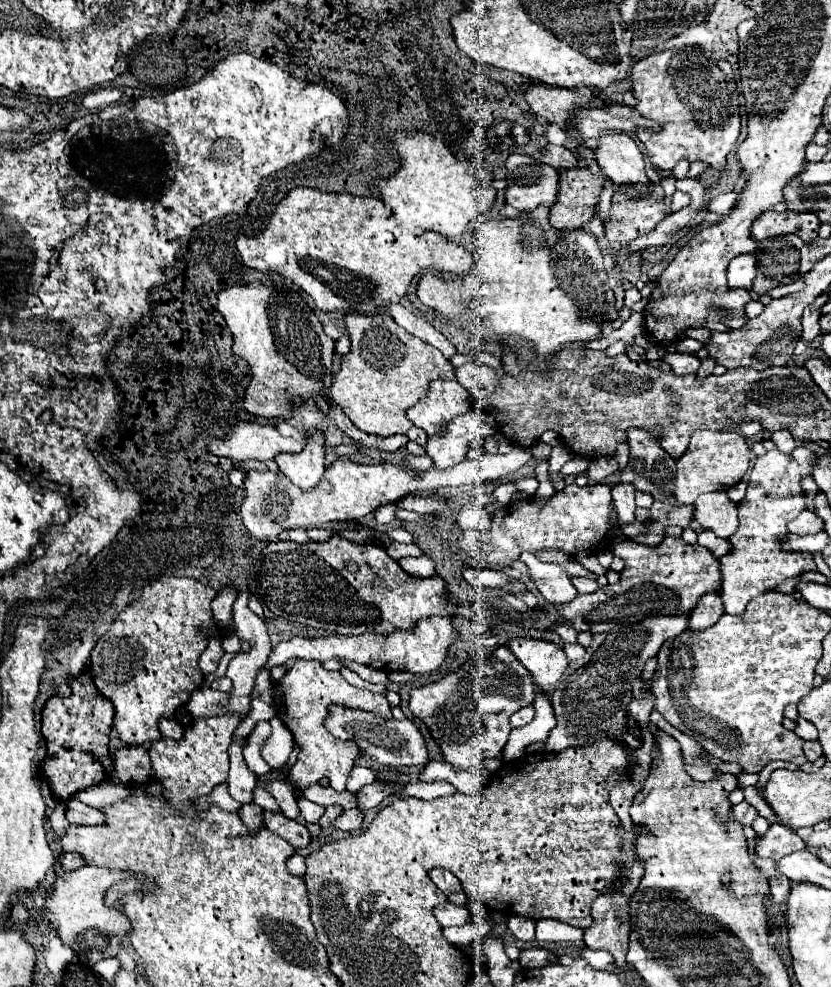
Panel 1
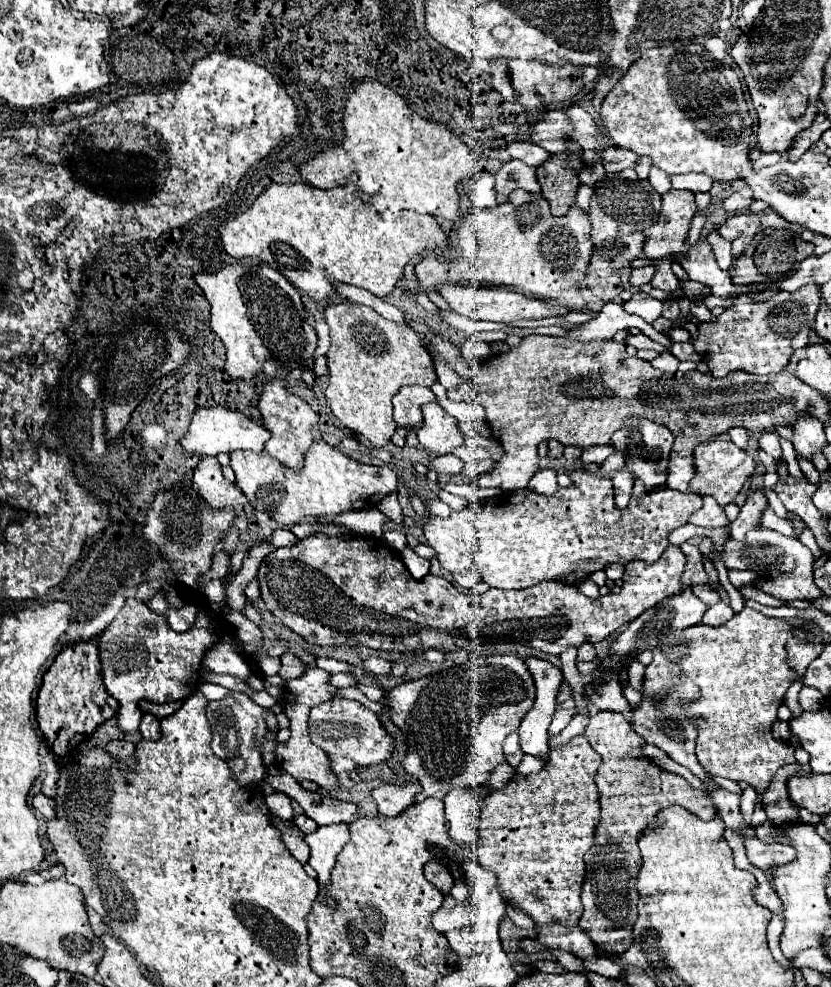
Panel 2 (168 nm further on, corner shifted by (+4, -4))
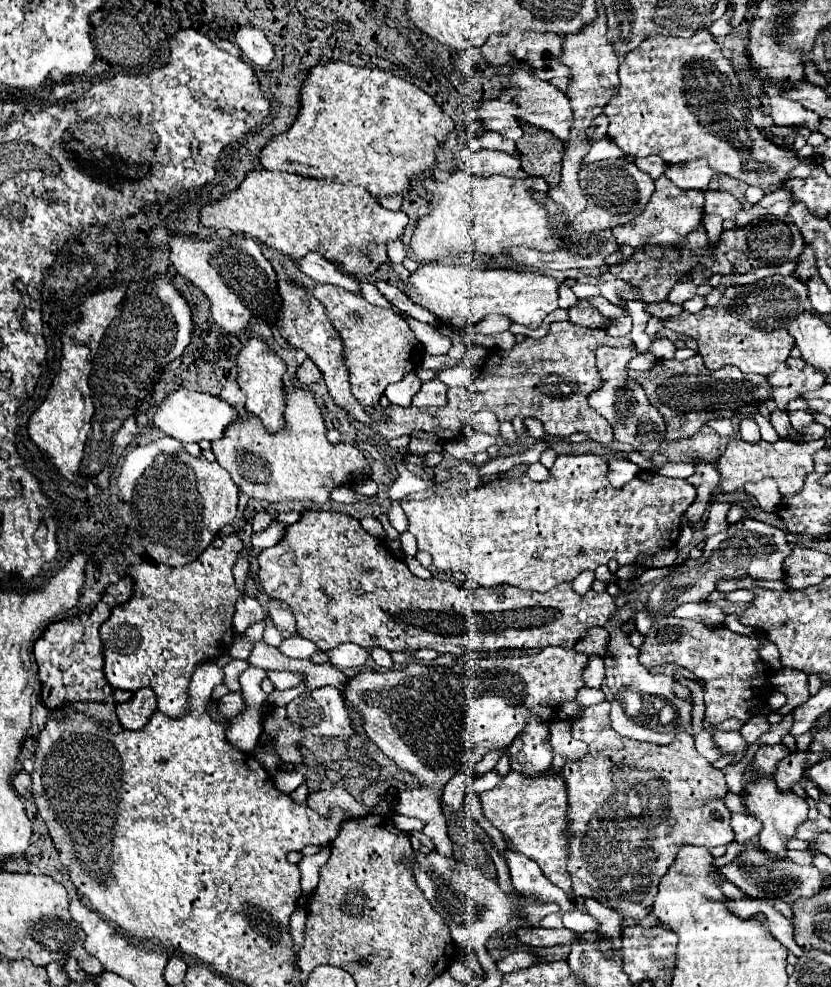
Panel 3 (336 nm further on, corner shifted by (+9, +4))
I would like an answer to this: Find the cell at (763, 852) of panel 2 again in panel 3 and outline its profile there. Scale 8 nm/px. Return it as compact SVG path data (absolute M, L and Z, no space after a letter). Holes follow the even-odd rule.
M731 812L731 828L735 830L735 840L739 844L747 844L759 834L761 822L757 822L757 818L747 812Z

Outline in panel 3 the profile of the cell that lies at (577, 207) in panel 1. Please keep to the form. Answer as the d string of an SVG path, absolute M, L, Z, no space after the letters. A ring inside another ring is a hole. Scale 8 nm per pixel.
M525 124L525 132L515 146L521 158L521 168L529 176L541 176L551 186L557 186L561 178L561 154L565 152L559 138L549 130Z

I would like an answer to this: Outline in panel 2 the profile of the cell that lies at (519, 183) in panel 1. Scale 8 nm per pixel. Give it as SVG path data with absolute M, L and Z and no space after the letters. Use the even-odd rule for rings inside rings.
M508 160L496 174L496 196L498 202L506 202L514 188L522 188L530 194L540 192L536 170L522 160Z

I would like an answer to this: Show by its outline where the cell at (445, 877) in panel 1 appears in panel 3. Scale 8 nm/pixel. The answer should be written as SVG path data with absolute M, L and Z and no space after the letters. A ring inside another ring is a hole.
M407 832L407 836L409 836L409 842L411 842L411 846L415 848L415 852L427 854L427 852L435 850L433 842L431 842L423 832Z

